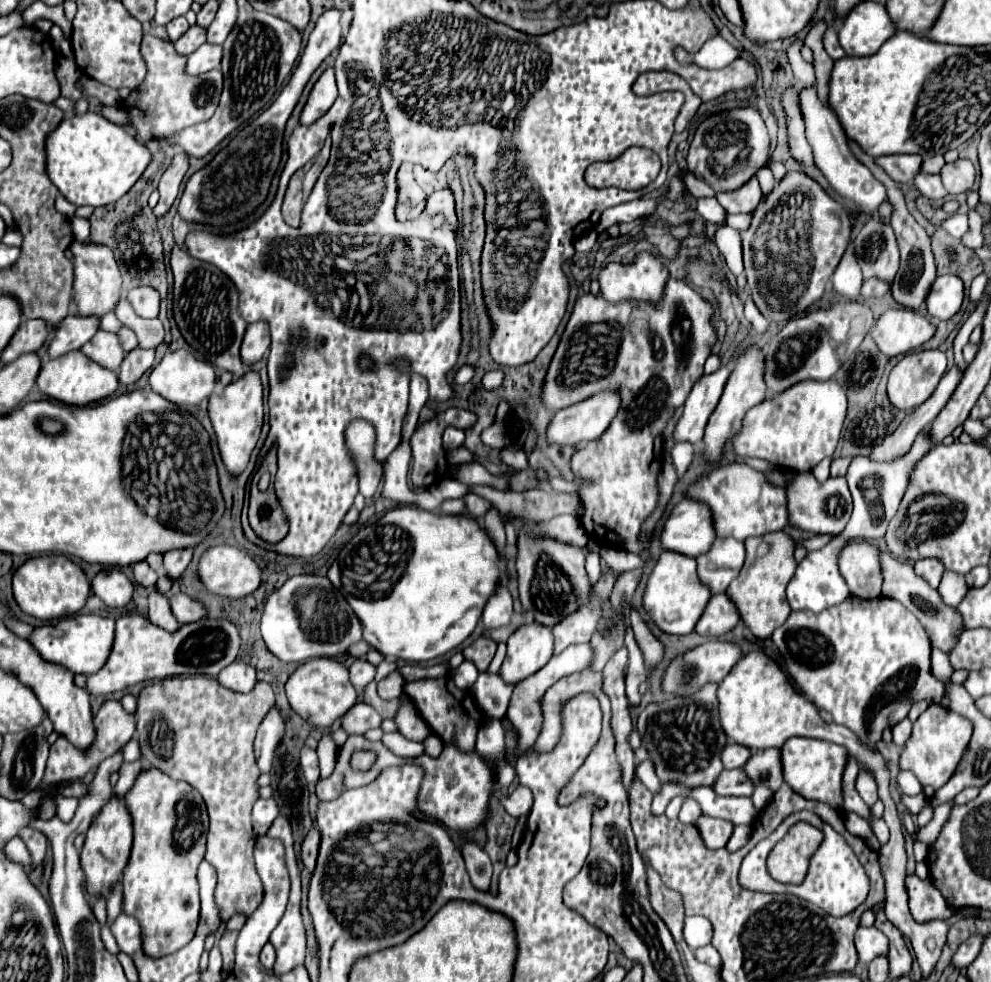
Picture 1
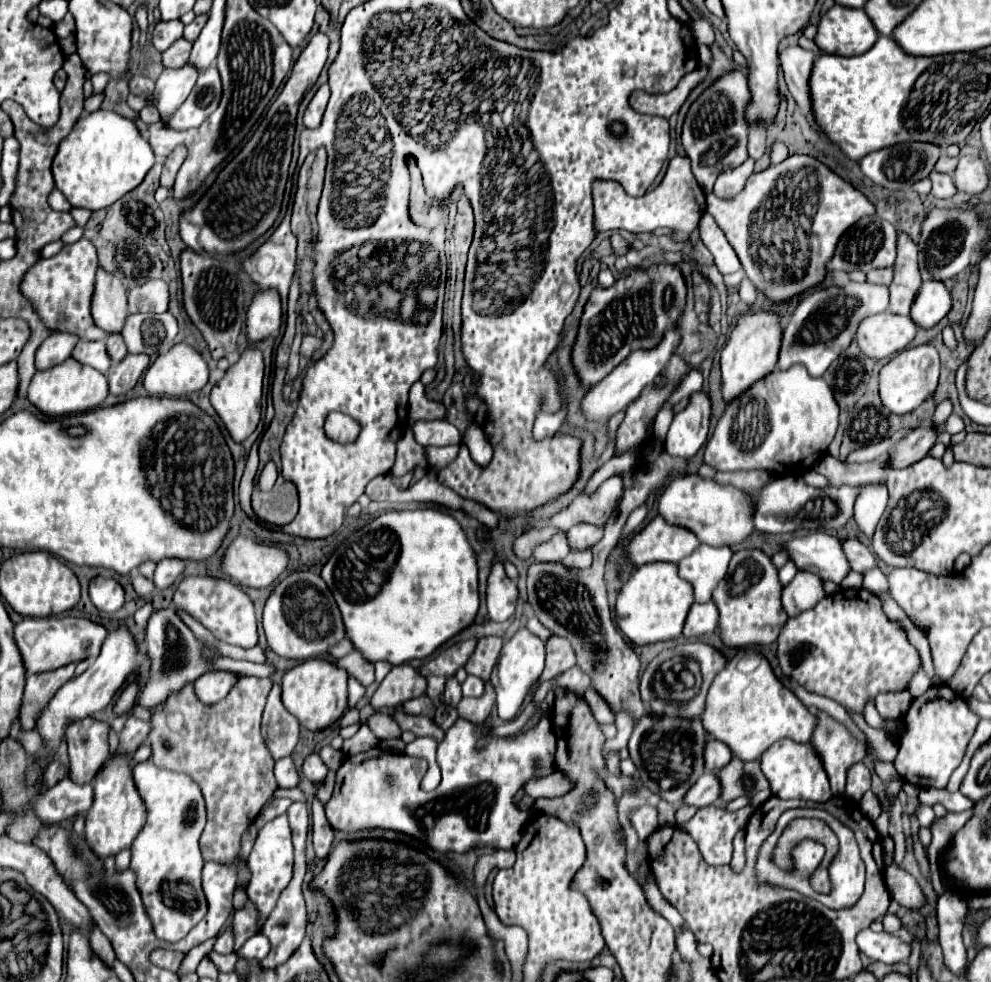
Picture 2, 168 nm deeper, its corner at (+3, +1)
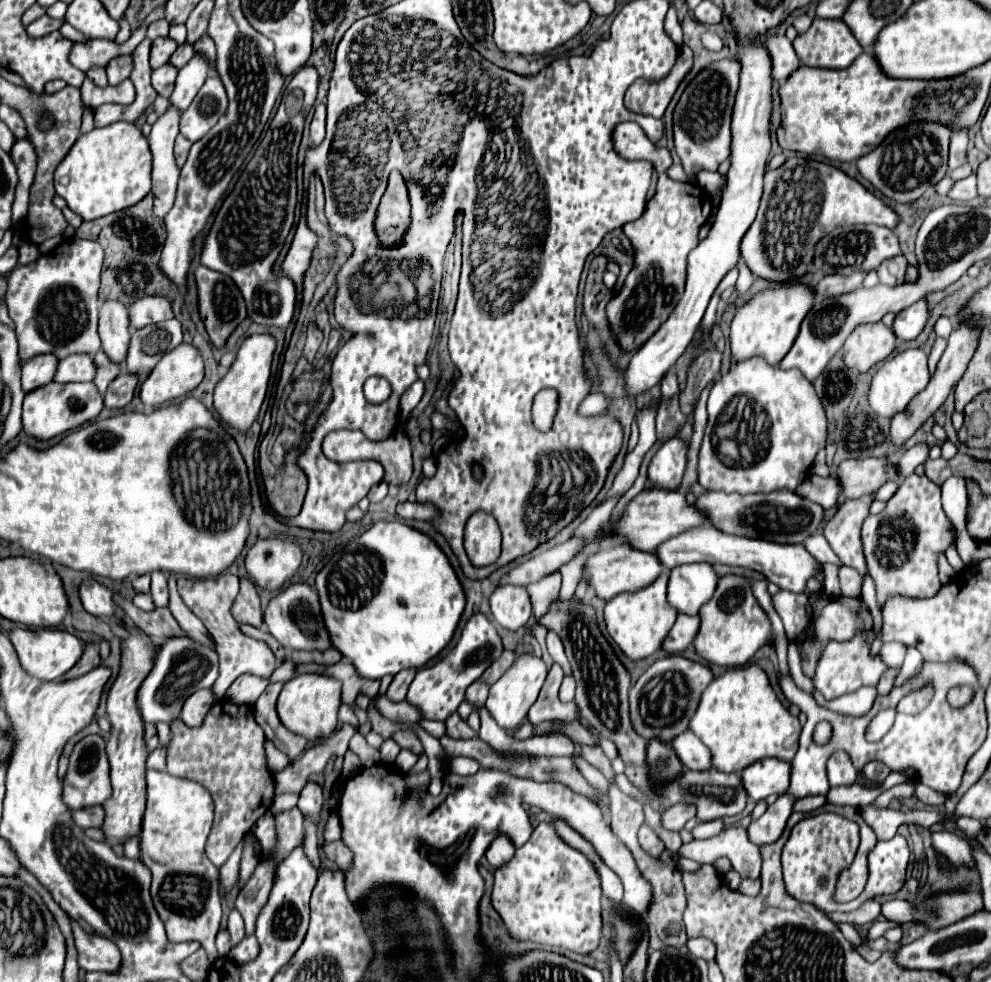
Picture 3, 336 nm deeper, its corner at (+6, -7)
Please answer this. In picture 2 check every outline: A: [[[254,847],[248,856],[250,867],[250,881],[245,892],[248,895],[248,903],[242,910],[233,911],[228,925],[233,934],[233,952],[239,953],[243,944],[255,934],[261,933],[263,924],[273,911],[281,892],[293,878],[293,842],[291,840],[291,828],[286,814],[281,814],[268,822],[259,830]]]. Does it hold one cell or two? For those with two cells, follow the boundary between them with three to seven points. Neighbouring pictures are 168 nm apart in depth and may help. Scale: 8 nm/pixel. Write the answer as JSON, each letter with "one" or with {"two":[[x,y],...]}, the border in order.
{"A":{"two":[[248,901],[256,914],[255,933]]}}

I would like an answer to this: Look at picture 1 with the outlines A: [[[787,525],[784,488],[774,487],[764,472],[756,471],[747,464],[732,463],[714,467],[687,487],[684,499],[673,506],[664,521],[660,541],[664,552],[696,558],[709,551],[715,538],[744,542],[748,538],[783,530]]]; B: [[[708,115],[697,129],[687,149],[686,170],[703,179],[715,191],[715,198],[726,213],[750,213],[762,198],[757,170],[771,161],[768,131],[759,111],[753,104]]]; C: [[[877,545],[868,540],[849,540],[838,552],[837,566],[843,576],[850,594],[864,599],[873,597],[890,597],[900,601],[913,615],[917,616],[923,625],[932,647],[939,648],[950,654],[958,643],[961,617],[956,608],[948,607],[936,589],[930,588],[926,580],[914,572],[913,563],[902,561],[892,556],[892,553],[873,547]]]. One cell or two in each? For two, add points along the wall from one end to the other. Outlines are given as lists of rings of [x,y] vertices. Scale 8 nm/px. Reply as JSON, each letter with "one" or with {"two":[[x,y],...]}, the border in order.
{"A":{"two":[[684,498],[698,500],[708,509],[716,537]]},"B":{"two":[[755,176],[751,176],[731,190],[722,190],[716,194]]},"C":{"two":[[882,550],[879,553],[882,594]]}}

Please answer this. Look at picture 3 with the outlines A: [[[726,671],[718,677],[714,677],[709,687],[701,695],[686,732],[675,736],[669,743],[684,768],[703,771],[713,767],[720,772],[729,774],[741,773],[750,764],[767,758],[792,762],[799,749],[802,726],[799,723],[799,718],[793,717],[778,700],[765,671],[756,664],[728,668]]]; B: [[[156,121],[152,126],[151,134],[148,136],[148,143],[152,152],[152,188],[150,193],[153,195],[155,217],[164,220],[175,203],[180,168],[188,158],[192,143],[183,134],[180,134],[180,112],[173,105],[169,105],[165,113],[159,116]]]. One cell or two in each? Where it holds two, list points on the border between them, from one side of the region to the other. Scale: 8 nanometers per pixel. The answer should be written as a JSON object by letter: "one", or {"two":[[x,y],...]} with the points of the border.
{"A":{"two":[[687,729],[710,752],[712,766]]},"B":{"two":[[179,132],[173,142],[174,160],[179,169]]}}

